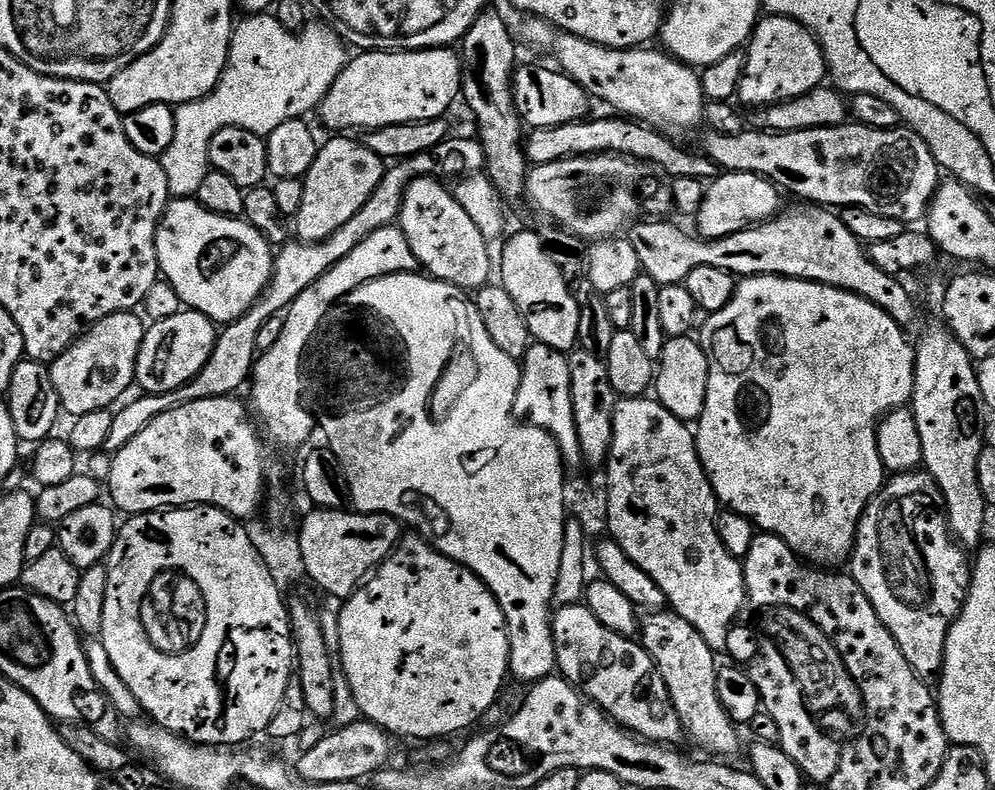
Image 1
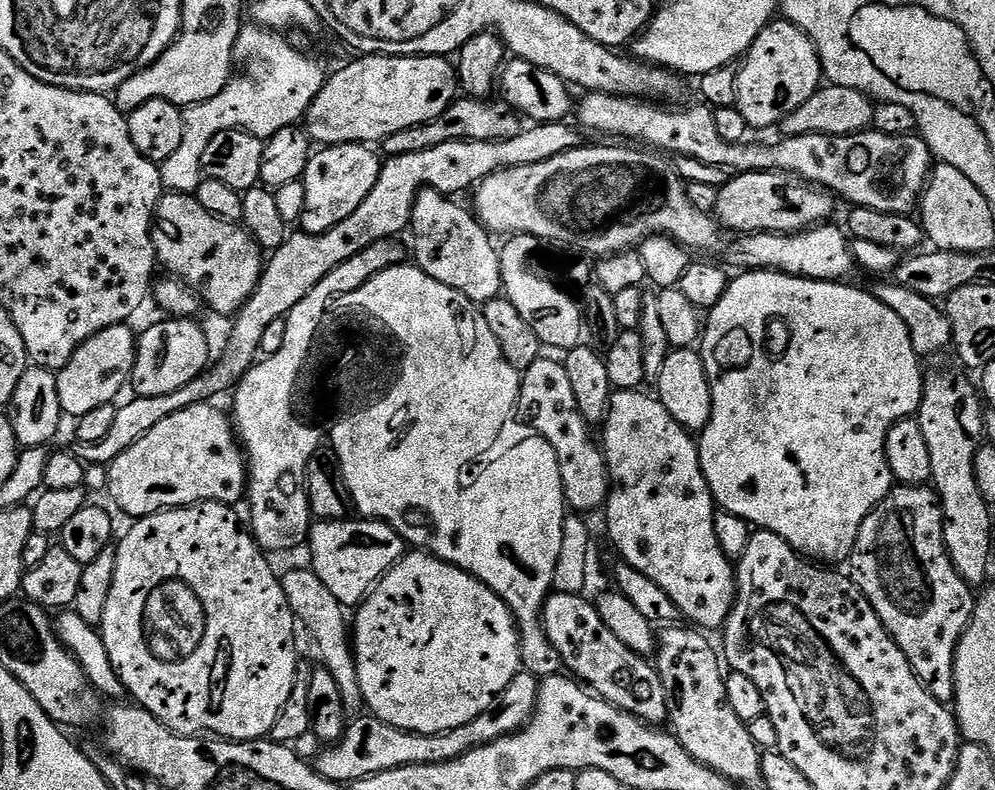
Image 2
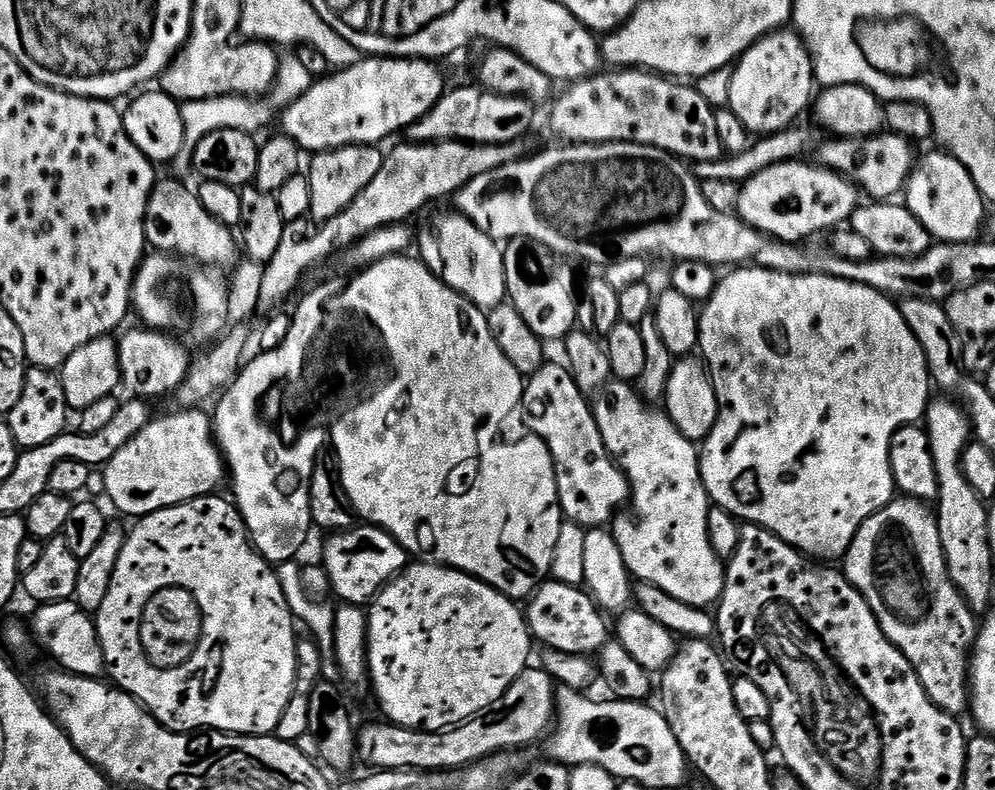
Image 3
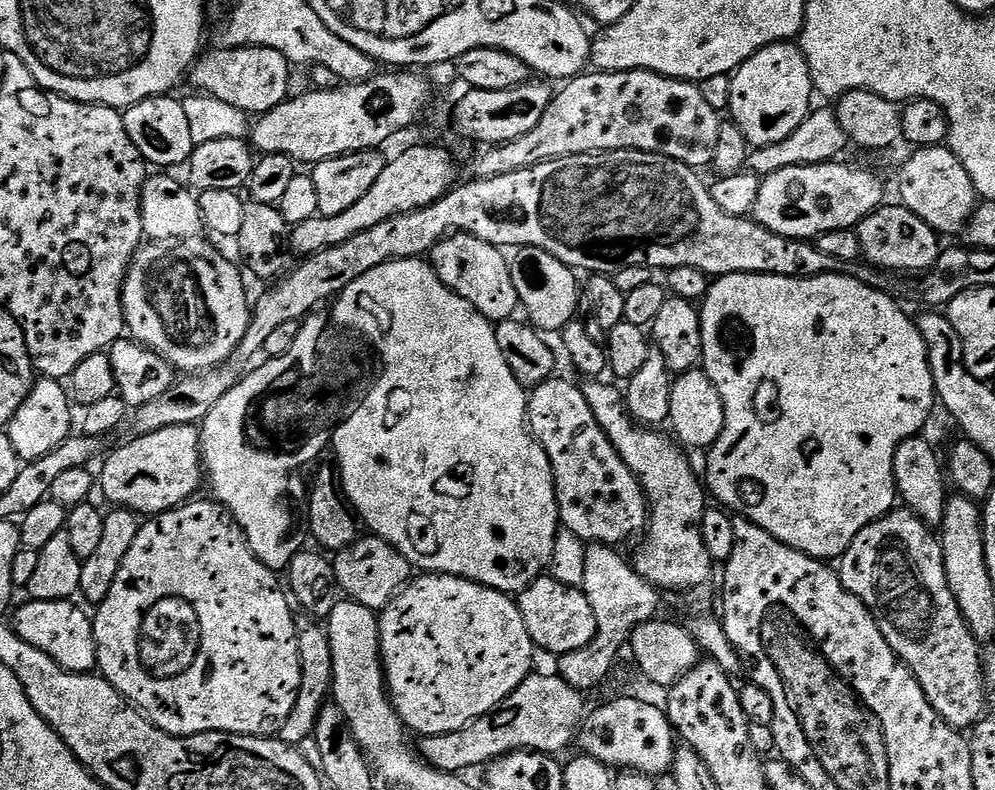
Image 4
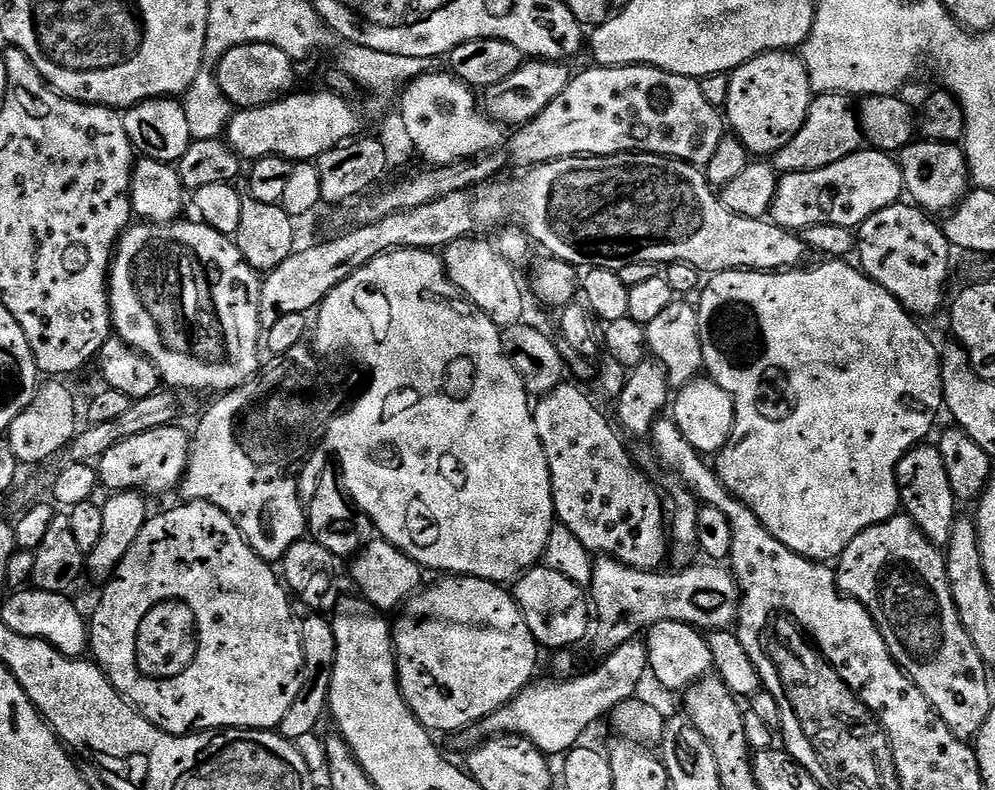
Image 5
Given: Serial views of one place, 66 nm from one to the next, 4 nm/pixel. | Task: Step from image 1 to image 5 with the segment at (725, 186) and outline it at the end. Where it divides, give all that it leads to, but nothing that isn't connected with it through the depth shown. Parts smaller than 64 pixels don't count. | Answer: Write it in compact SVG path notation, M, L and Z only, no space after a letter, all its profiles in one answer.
M861 150L842 158L842 162L834 162L834 166L822 166L809 172L783 173L776 182L770 219L773 224L793 230L810 226L846 226L856 230L862 222L866 222L866 218L870 218L870 214L878 214L878 210L886 210L886 206L901 203L904 195L904 179L899 163L887 152Z

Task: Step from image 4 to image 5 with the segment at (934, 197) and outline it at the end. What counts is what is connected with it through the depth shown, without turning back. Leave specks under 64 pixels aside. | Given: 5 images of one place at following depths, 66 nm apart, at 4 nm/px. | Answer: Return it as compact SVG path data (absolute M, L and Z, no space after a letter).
M917 139L898 153L907 199L929 214L947 214L960 203L970 188L968 160L959 143L943 144L937 140Z

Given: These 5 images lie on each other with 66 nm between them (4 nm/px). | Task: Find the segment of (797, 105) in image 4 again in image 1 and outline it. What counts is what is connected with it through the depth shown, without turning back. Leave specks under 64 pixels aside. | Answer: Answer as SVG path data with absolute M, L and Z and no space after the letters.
M768 16L757 23L752 39L746 45L748 65L744 71L744 77L740 83L738 93L739 103L749 104L755 110L764 110L769 106L783 104L785 100L793 100L804 96L810 90L821 87L826 80L826 65L824 62L824 49L816 40L816 37L803 28L798 21L790 16Z

